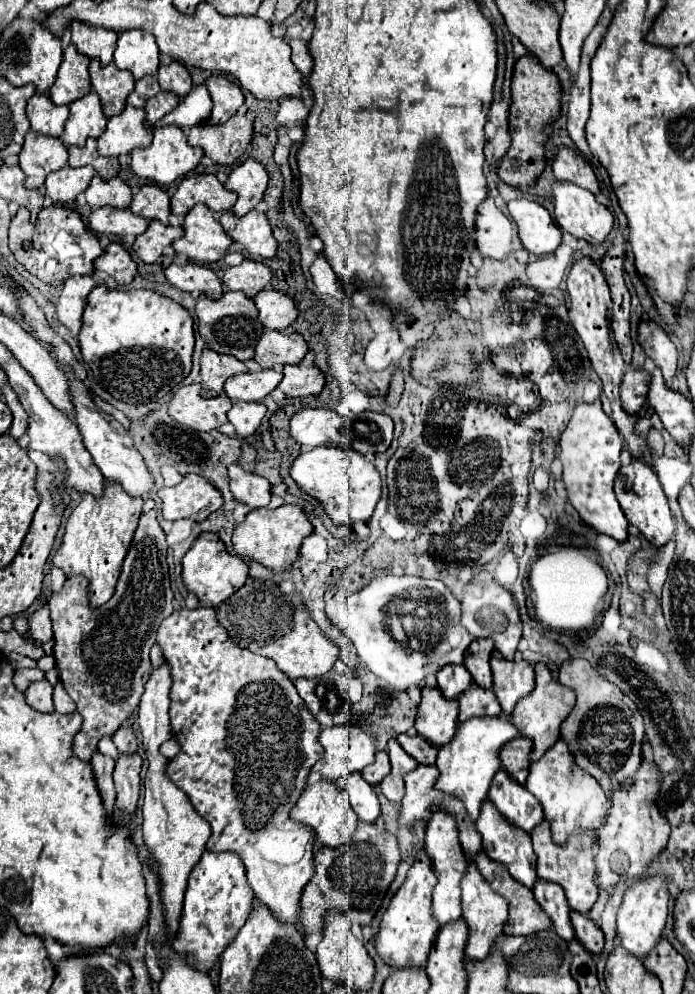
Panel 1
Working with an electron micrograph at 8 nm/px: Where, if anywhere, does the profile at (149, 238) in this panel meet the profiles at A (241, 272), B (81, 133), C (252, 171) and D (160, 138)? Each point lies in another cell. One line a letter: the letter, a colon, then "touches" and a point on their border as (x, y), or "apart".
A: apart
B: apart
C: apart
D: apart

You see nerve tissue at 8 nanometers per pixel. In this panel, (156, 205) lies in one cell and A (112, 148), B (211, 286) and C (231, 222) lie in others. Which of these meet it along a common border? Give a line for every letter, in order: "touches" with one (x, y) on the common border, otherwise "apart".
A: apart
B: apart
C: apart

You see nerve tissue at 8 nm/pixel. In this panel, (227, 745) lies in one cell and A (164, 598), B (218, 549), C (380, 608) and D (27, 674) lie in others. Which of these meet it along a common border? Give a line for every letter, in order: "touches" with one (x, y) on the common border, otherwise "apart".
A: touches (161, 622)
B: touches (209, 606)
C: apart
D: apart

